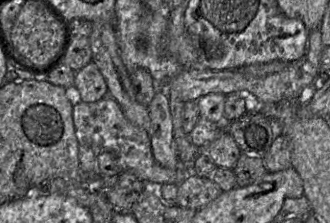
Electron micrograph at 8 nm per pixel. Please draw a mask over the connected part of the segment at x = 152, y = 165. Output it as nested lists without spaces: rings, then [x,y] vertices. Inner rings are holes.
[[[110,96],[73,106],[72,118],[80,145],[113,153],[124,172],[132,173],[138,180],[146,182],[151,187],[163,184],[179,184],[188,175],[193,174],[190,167],[167,169],[160,166],[153,157],[150,137],[147,131],[133,125],[124,115],[119,104]]]

